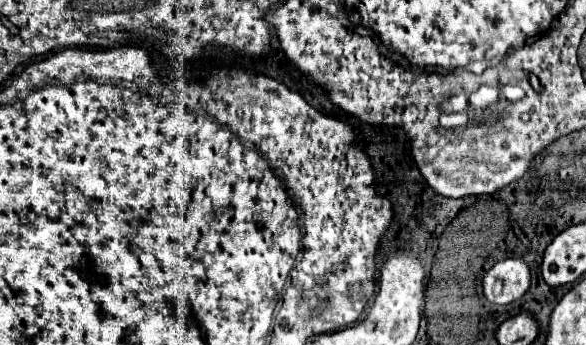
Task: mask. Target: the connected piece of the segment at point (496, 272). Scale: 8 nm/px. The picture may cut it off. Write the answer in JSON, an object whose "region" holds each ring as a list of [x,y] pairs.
{"region":[[[505,259],[495,263],[483,277],[487,301],[507,305],[525,295],[531,285],[531,273],[523,259]]]}

